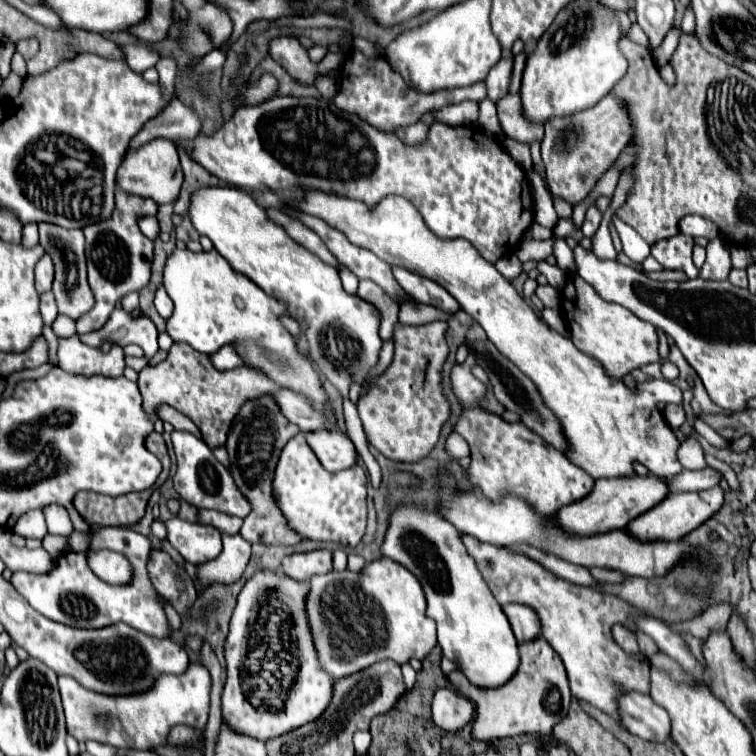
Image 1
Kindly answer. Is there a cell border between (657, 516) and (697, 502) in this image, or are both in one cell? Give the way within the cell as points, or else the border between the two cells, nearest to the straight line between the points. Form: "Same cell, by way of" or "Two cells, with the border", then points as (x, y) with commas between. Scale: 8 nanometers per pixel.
Same cell, by way of (677, 506)

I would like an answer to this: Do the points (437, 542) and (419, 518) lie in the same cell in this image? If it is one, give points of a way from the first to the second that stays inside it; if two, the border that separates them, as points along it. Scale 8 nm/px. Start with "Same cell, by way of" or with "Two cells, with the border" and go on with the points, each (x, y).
Same cell, by way of (428, 530)

